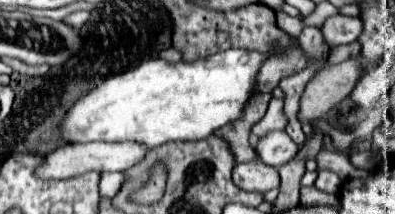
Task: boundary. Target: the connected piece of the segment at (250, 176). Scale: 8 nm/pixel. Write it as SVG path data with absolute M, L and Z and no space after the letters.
M260 159L238 163L232 171L232 181L246 191L270 191L280 185L278 171Z

